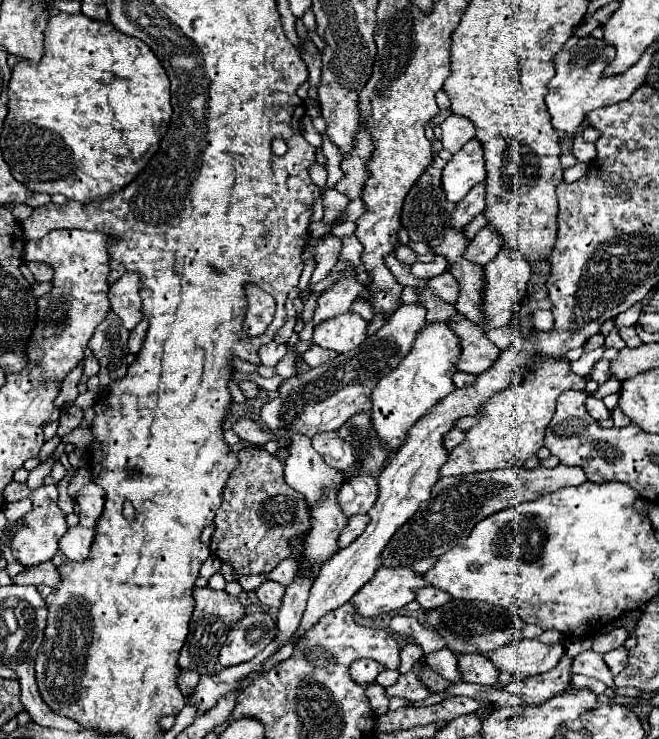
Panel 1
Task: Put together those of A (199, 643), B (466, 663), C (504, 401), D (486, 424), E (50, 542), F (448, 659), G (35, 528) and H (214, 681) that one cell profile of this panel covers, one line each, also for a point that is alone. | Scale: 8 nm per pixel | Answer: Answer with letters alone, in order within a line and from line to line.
A
B
C D
E G
F
H

